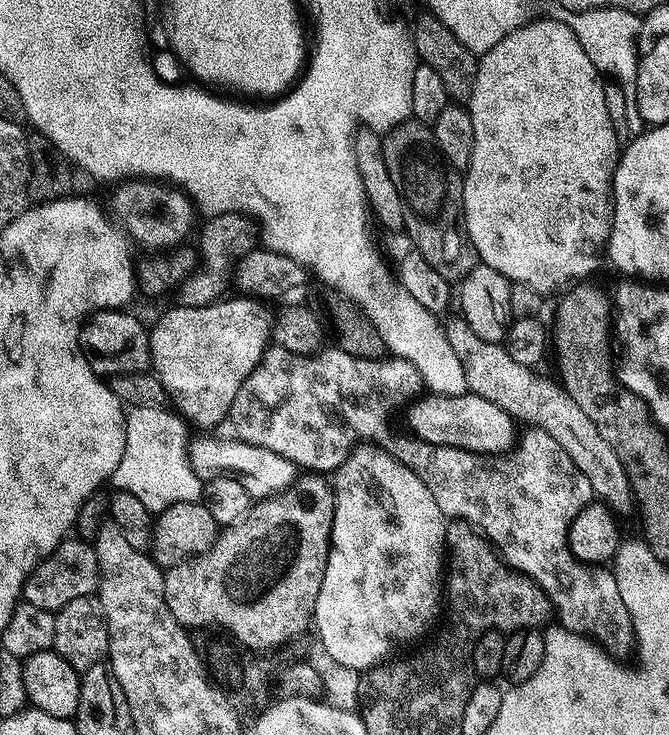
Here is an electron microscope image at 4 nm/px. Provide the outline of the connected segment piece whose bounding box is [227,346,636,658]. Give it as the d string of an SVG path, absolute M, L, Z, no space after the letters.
M270 346L264 352L264 356L258 362L258 366L254 366L250 378L246 378L246 382L242 382L238 394L234 397L234 406L230 406L228 411L227 423L229 425L232 424L233 430L236 431L233 432L235 439L245 440L247 444L253 444L254 446L262 446L266 450L274 450L274 454L282 454L282 458L290 458L290 462L294 462L297 469L307 470L312 474L331 474L335 472L336 469L342 466L342 462L346 462L348 456L351 455L357 445L361 442L371 442L376 448L387 452L389 456L392 456L402 466L412 470L426 484L426 490L430 490L430 494L434 494L434 502L438 502L438 510L442 510L445 518L451 518L453 521L467 524L469 528L478 532L480 536L488 541L498 553L500 560L508 568L532 580L547 596L549 605L554 609L554 616L560 619L557 620L559 627L565 628L570 632L576 632L579 636L587 637L599 645L612 658L622 658L620 656L628 655L631 657L636 647L636 631L632 625L630 614L626 610L626 602L622 602L622 594L618 594L618 582L616 581L615 571L608 569L607 572L607 567L604 566L582 564L572 557L572 552L568 549L568 527L570 522L574 522L574 518L578 518L580 511L587 504L593 503L594 500L592 487L586 478L586 474L582 474L582 470L578 470L578 466L574 466L574 462L570 460L570 454L566 454L566 450L562 450L562 446L558 446L558 442L554 442L554 438L550 438L550 434L546 434L546 430L535 426L529 427L527 429L528 433L525 436L523 433L515 447L507 454L467 452L461 448L426 444L406 434L403 434L404 436L395 436L388 429L388 414L398 407L400 403L403 405L405 402L411 401L421 391L421 388L422 381L416 365L393 354L383 360L367 360L366 358L354 358L350 354L343 352L341 348L328 346L314 356L299 356L285 348Z

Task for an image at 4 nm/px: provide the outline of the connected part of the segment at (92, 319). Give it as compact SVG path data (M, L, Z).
M106 308L97 310L87 317L84 327L80 330L80 348L86 354L86 362L95 370L101 378L114 376L134 376L139 372L149 371L152 367L152 351L150 350L150 332L136 316L131 316L128 310L119 308Z

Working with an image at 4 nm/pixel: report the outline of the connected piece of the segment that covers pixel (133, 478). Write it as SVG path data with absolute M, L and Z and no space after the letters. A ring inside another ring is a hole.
M154 406L127 409L126 450L122 450L122 462L118 462L118 470L110 478L117 489L134 494L153 514L178 502L197 502L204 494L205 481L198 478L188 457L189 425L183 416L168 411L167 407Z

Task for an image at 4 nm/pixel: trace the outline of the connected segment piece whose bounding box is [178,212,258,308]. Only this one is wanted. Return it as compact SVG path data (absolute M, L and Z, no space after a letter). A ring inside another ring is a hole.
M217 212L199 229L200 244L198 243L199 268L179 287L179 303L185 308L197 308L198 306L210 306L217 300L225 299L229 295L228 287L233 287L236 279L236 268L248 254L258 247L258 224L252 219L251 215L242 212Z

